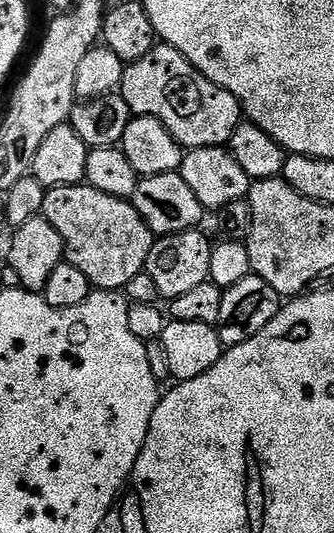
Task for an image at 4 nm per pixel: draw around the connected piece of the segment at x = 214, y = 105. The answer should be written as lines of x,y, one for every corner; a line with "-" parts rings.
163,42
157,43
146,58
125,67
118,92
124,97
126,106
130,106
133,116
158,118
185,150
227,145
242,122
238,98
234,98
230,90
210,82
210,78
199,72
181,52
174,50
174,46

